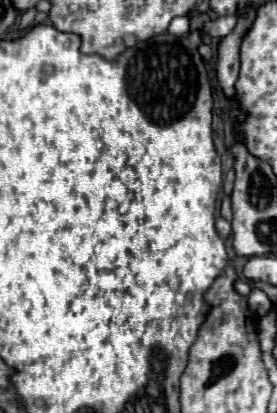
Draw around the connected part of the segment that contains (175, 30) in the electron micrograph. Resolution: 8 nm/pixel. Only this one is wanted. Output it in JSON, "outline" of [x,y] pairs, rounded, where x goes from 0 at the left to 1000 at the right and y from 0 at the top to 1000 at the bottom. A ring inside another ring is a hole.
{"outline":[[[646,39],[610,58],[610,82],[625,87],[661,87],[682,77],[682,44],[675,39]]]}

